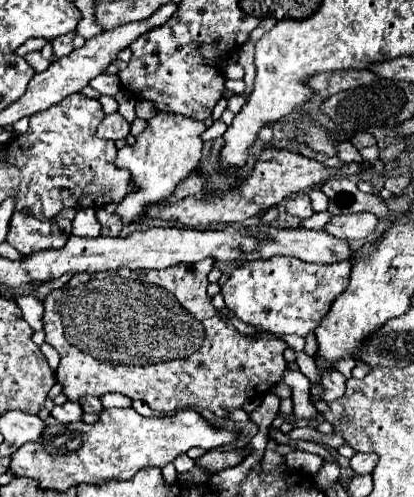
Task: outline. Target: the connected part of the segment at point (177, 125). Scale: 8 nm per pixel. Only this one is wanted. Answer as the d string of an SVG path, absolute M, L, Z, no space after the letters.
M157 113L153 119L147 121L147 129L141 135L137 135L137 141L133 145L125 145L123 149L119 149L115 165L127 167L131 171L131 183L135 187L131 193L123 197L115 211L125 223L145 219L147 207L167 201L175 187L197 171L203 147L201 133L205 129L207 127L201 121L195 121L191 117Z

